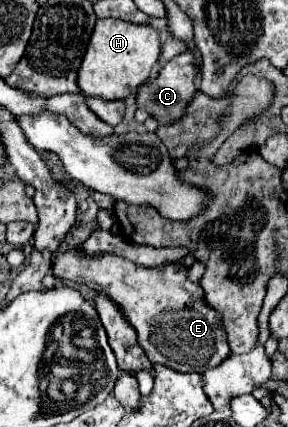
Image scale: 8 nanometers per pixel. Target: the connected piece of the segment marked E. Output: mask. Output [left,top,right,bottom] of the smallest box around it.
[54,250,230,372]

